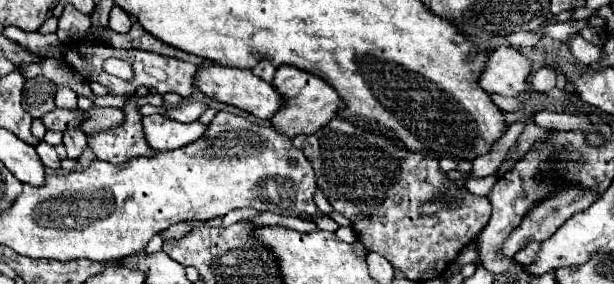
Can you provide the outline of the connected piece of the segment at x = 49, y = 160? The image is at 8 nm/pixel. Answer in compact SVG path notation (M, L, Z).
M41 141L35 149L37 149L37 155L41 157L41 161L43 161L43 165L45 165L45 167L51 167L51 169L61 169L61 159L59 159L59 155L57 155L55 147L51 147L49 143Z

